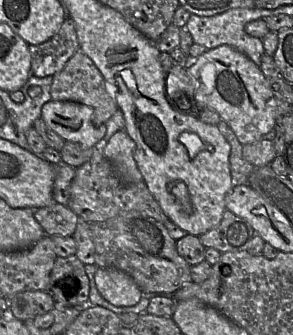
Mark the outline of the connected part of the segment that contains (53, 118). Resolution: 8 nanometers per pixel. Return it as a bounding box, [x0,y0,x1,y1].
[41,101,106,148]

